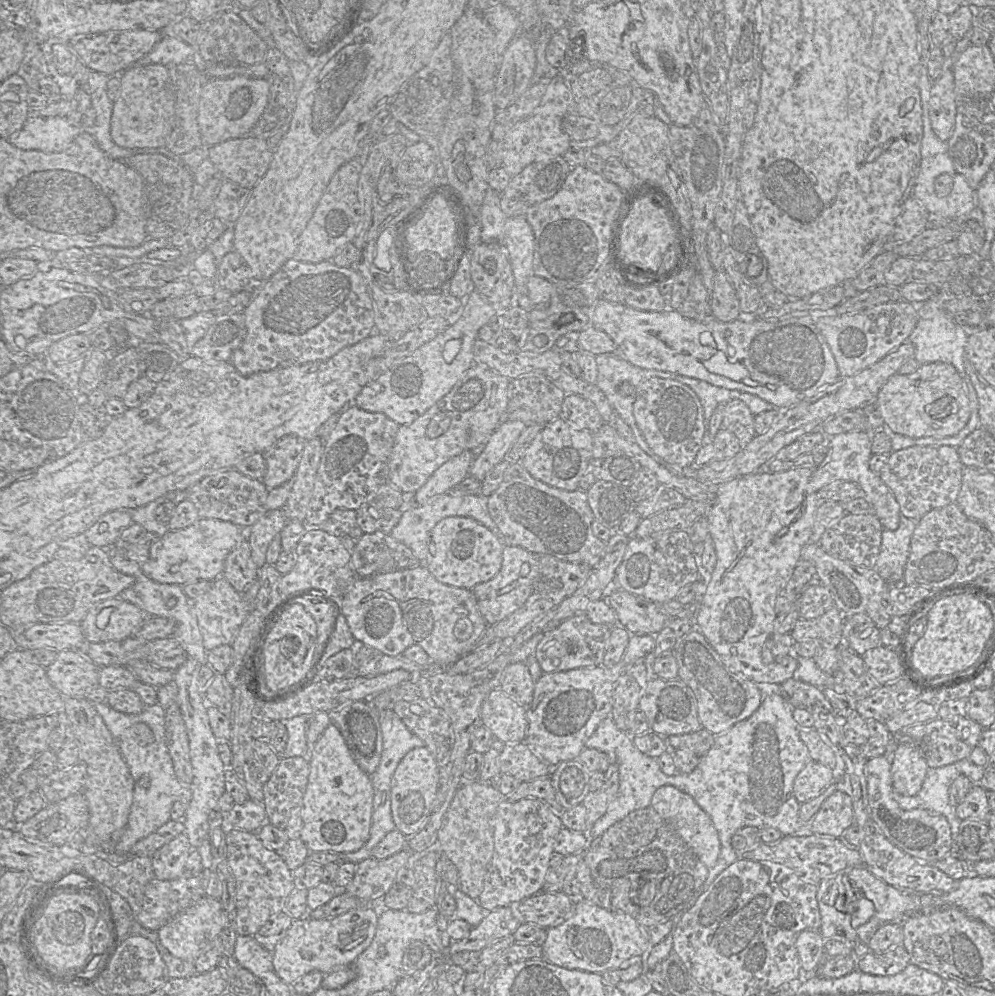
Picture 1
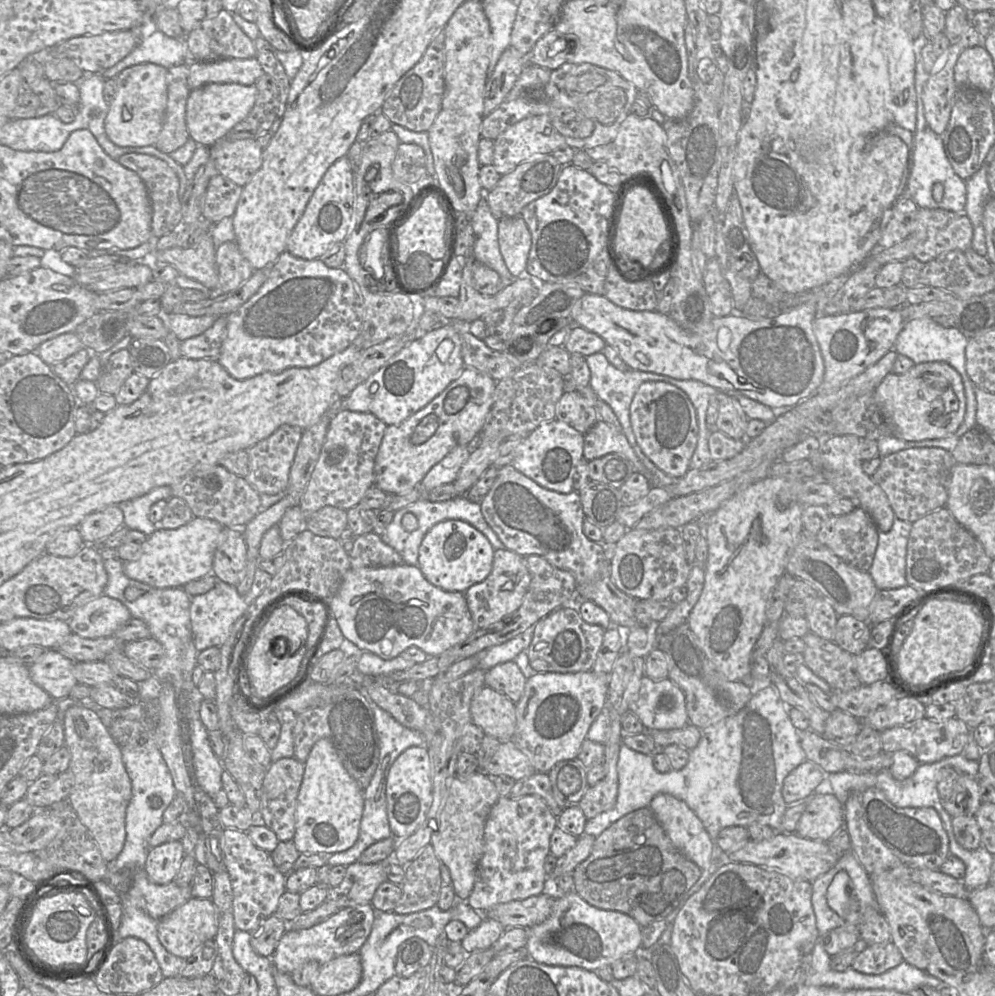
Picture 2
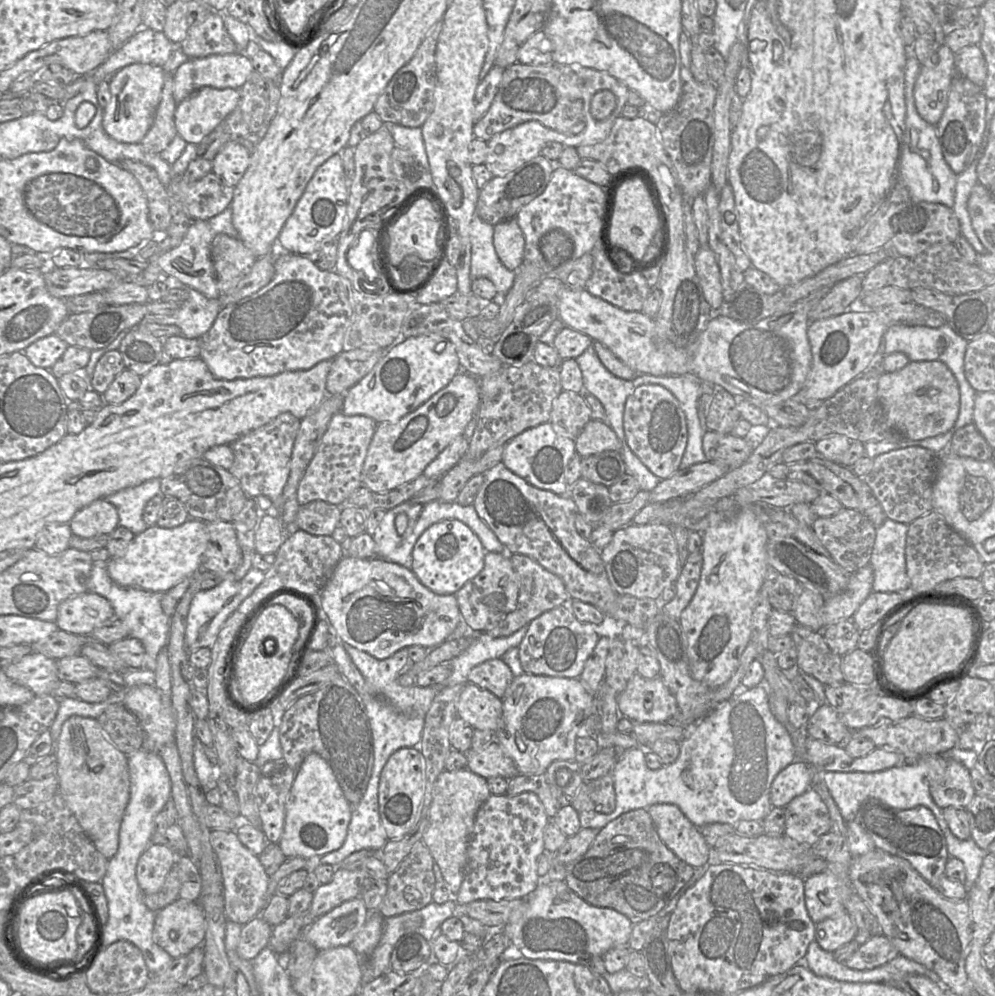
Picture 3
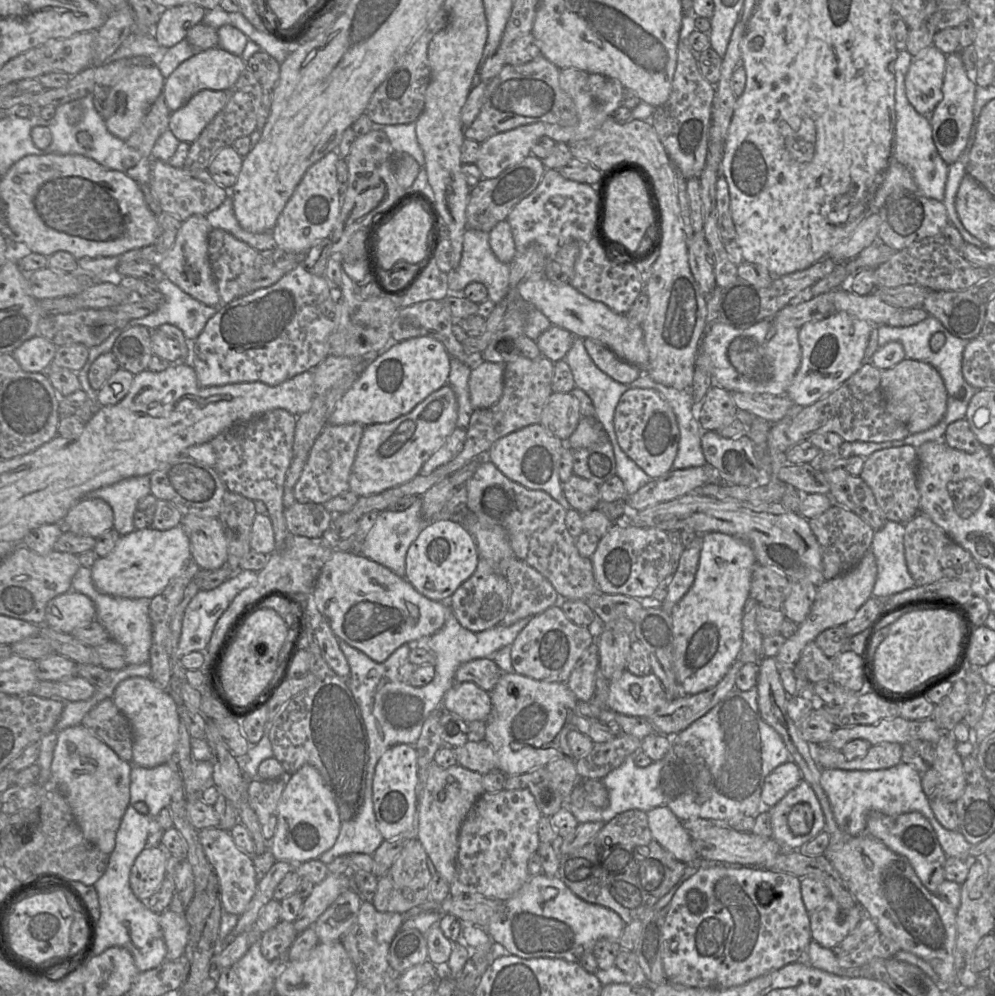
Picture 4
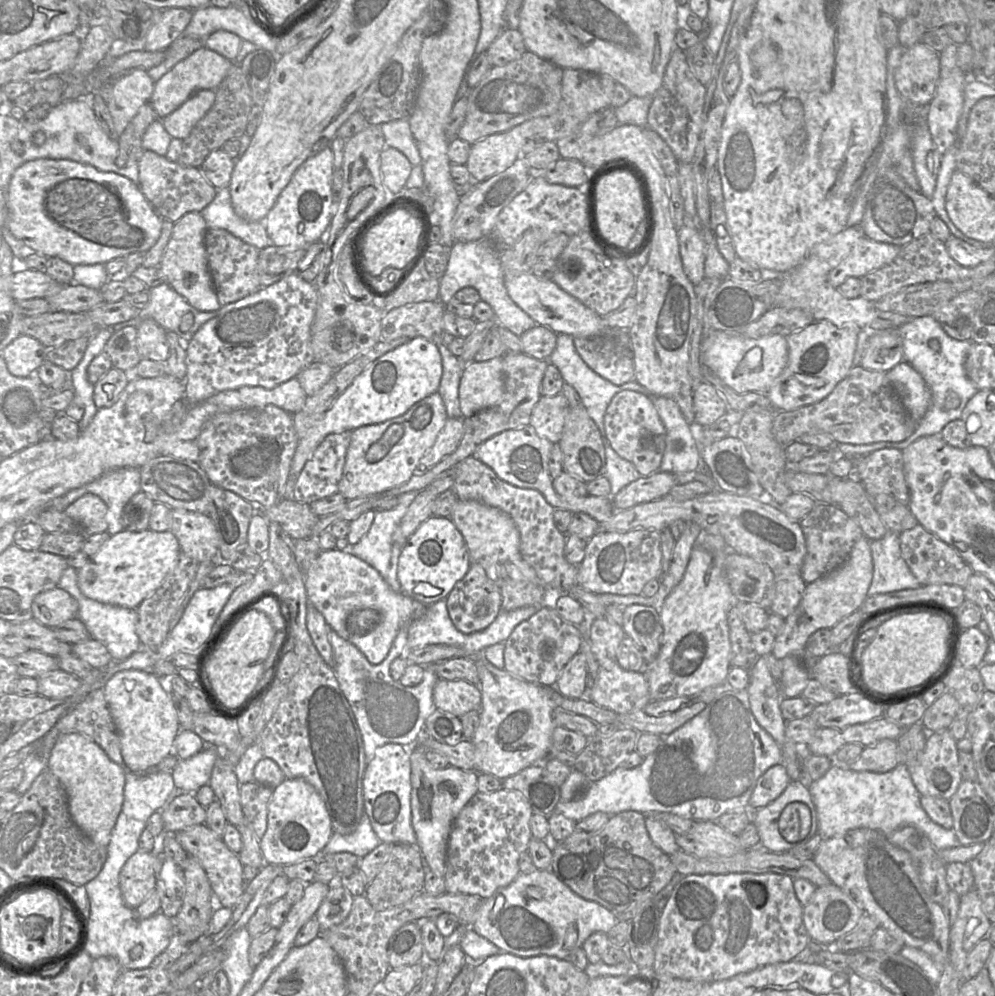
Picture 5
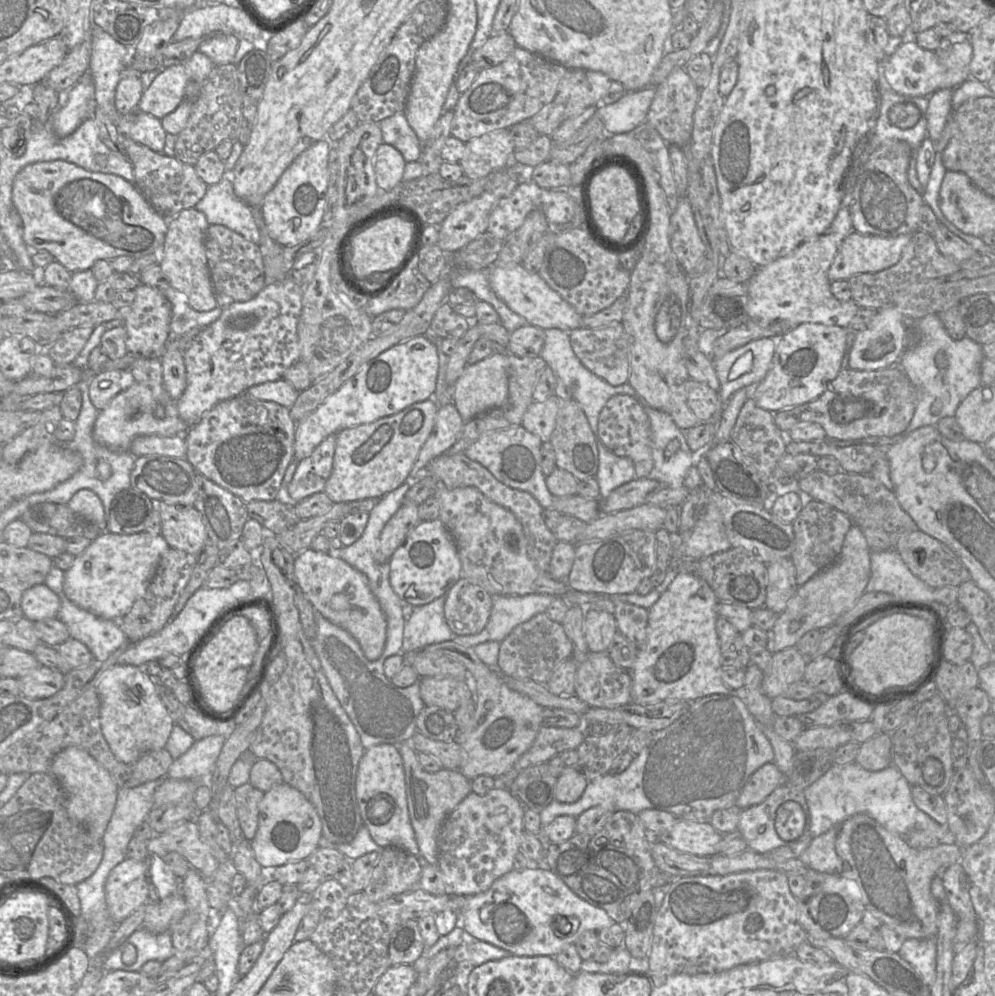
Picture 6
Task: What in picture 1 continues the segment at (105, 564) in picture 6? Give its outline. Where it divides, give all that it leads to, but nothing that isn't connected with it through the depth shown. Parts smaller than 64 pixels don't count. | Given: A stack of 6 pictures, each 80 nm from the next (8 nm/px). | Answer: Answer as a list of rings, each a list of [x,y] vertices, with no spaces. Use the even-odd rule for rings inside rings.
[[[199,518],[186,528],[169,530],[160,536],[151,547],[149,560],[140,567],[146,576],[159,583],[183,586],[201,580],[215,580],[223,577],[227,556],[244,540],[245,528],[220,519]]]

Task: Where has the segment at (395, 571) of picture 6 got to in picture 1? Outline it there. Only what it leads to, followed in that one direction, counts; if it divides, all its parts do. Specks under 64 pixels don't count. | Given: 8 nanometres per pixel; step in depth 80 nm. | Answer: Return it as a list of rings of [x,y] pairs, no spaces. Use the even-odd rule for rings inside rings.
[[[452,516],[441,520],[430,532],[424,565],[441,583],[472,589],[497,575],[502,565],[505,544],[487,527],[469,517]]]

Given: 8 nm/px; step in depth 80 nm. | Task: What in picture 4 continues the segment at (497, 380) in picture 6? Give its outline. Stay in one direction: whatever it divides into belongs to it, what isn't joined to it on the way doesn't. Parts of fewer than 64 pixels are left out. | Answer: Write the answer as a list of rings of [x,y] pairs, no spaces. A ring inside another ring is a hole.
[[[483,361],[471,368],[468,387],[474,410],[497,403],[504,387],[505,364]]]

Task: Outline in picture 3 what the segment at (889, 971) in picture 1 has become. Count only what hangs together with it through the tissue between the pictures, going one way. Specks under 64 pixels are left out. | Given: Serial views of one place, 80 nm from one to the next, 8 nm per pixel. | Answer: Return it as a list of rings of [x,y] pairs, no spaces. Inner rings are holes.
[[[885,935],[871,936],[843,963],[851,969],[870,970],[882,966],[899,955],[898,949]]]

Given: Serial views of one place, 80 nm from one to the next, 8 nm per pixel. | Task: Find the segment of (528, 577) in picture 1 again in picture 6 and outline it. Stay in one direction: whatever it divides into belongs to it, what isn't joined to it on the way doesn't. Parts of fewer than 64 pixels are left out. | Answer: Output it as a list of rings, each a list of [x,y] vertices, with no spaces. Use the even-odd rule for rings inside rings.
[[[460,578],[446,593],[444,615],[458,635],[473,635],[486,626],[492,609],[492,595],[467,578]]]

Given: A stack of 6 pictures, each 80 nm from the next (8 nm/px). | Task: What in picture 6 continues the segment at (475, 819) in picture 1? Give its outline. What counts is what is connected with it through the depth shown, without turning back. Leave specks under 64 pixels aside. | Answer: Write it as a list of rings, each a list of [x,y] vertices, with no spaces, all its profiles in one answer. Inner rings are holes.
[[[403,742],[394,743],[402,758],[408,813],[415,832],[419,852],[428,863],[438,866],[437,838],[439,830],[447,816],[457,805],[472,792],[471,781],[460,771],[441,769],[437,772],[427,772],[417,759],[417,751]]]

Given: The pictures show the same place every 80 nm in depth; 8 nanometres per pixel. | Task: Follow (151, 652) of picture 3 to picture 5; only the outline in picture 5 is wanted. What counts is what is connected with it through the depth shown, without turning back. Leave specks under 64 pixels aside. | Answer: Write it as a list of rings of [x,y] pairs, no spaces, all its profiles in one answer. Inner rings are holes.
[[[67,567],[58,582],[57,588],[65,590],[77,600],[79,604],[77,618],[84,623],[92,639],[98,640],[106,646],[114,661],[128,658],[142,647],[136,633],[136,624],[138,621],[137,610],[101,603],[84,596],[78,587],[77,570]]]

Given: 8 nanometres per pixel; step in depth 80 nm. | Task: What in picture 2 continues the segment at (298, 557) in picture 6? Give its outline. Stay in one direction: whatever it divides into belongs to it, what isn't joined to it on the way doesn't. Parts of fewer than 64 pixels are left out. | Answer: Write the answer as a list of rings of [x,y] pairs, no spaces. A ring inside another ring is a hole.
[[[401,564],[388,567],[350,568],[345,574],[337,593],[332,598],[327,598],[327,609],[328,616],[330,618],[335,618],[342,634],[347,640],[352,642],[360,650],[374,653],[384,660],[390,660],[399,656],[403,651],[411,646],[421,649],[428,655],[428,657],[436,656],[463,642],[471,635],[473,631],[476,630],[464,593],[456,591],[445,591],[439,587],[434,586],[424,577],[417,565]]]

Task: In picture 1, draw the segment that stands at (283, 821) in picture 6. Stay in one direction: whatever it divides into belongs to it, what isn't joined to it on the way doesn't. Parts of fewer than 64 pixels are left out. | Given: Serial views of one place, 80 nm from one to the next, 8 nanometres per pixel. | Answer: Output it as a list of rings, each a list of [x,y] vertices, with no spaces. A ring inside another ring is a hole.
[[[329,725],[309,753],[309,776],[303,796],[300,839],[310,851],[354,852],[367,841],[372,818],[371,777],[351,757],[334,725]]]

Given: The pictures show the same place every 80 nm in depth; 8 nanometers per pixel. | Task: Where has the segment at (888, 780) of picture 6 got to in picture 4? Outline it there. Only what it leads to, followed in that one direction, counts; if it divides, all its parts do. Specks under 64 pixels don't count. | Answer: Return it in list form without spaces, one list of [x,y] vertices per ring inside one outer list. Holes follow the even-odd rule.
[[[900,762],[896,766],[879,770],[822,769],[820,783],[833,811],[835,821],[845,836],[865,833],[868,815],[880,812],[889,816],[919,812],[930,822],[947,857],[970,861],[971,844],[959,831],[948,830],[935,818],[930,800],[921,786],[921,773],[912,765]]]

